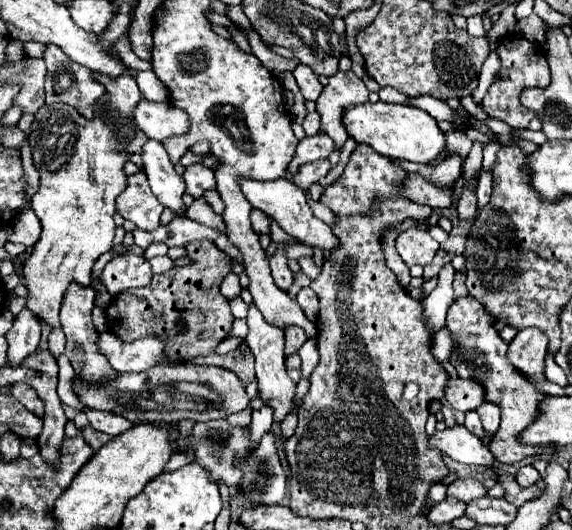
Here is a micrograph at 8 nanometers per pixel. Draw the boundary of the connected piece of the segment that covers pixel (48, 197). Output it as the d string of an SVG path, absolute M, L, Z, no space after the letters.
M57 104L57 106L43 106L35 114L35 122L31 126L31 150L35 168L41 172L41 186L31 198L31 208L43 224L43 232L33 246L33 252L27 256L23 264L23 286L27 288L25 308L31 310L41 322L49 324L51 328L59 328L59 308L69 284L91 286L91 268L95 260L113 248L115 236L115 198L125 190L127 176L123 172L123 164L129 160L125 146L133 138L133 126L103 122L103 112L97 118L87 120L75 108Z

